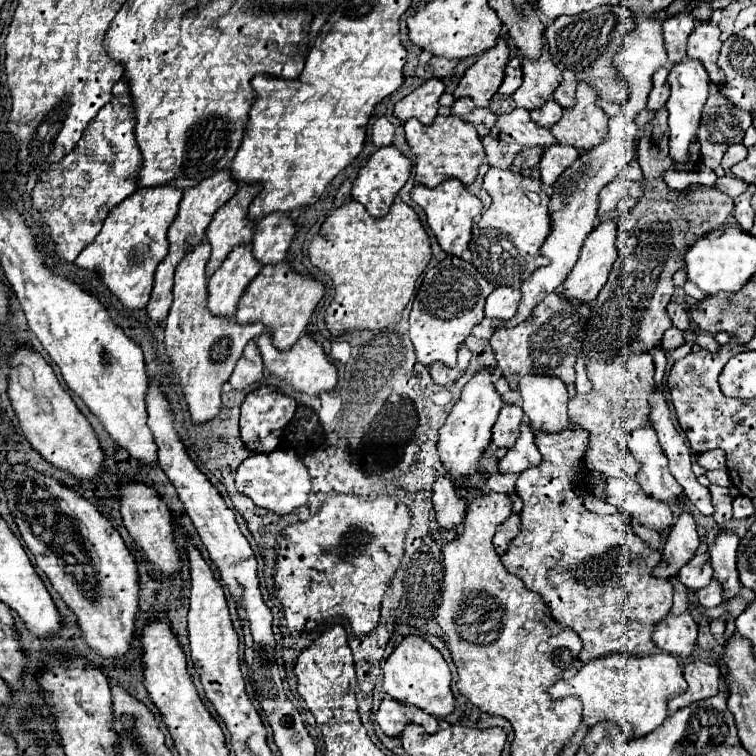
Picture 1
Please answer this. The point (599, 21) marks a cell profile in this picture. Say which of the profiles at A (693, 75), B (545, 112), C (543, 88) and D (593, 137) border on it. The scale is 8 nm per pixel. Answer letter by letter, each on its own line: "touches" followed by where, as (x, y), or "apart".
A: apart
B: touches (557, 102)
C: touches (555, 67)
D: touches (576, 89)

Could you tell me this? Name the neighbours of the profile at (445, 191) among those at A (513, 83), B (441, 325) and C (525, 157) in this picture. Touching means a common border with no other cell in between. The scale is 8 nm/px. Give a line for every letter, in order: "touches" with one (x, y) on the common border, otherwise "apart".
A: apart
B: touches (455, 255)
C: apart

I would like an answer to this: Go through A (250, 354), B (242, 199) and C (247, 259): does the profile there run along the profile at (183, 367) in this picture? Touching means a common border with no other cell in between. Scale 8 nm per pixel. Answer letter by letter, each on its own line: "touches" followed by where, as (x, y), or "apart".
A: touches (239, 358)
B: touches (209, 256)
C: touches (208, 305)

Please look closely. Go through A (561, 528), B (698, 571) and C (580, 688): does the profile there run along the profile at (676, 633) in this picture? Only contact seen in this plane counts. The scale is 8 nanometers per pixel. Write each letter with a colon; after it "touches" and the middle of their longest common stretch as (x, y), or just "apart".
A: touches (653, 630)
B: apart
C: touches (669, 653)

